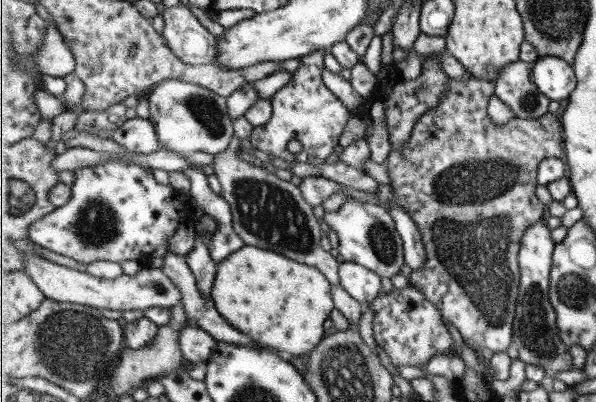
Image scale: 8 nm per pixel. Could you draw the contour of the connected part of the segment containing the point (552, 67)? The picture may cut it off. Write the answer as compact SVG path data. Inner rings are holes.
M540 57L534 64L534 82L553 101L569 100L578 86L574 66L562 57Z

